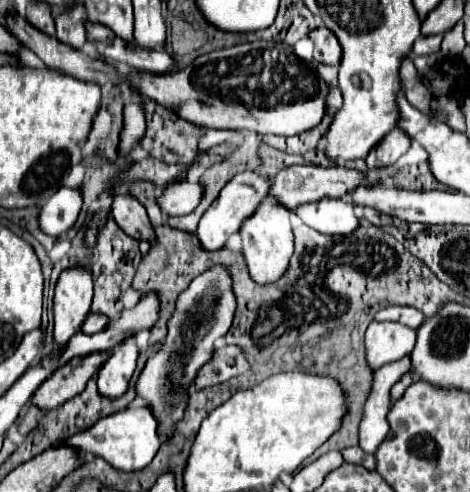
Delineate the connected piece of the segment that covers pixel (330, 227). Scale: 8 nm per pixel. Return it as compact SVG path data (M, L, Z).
M321 198L311 204L303 204L297 208L297 216L311 228L319 230L321 234L353 234L359 226L359 218L355 216L353 204L341 198Z

